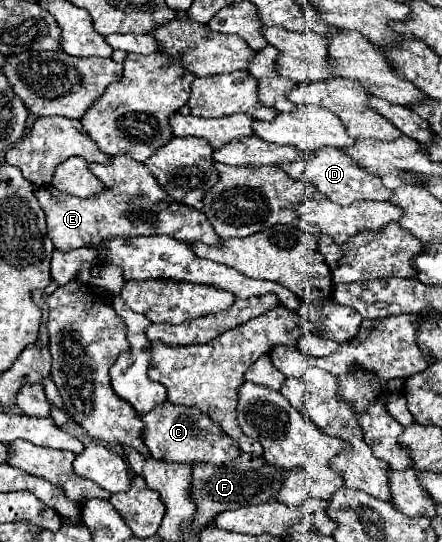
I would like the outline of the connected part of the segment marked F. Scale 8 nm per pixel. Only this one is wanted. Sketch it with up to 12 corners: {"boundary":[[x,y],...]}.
{"boundary":[[241,453],[195,463],[197,525],[225,509],[273,501],[281,467]]}

